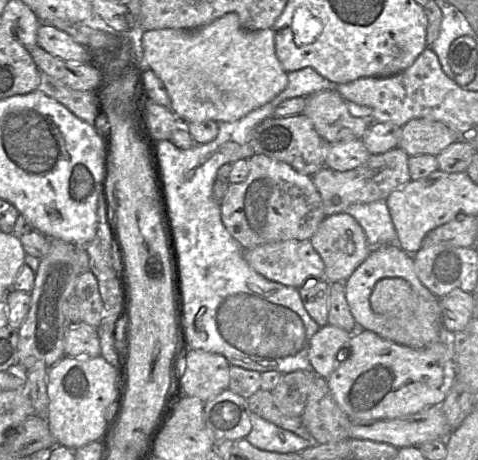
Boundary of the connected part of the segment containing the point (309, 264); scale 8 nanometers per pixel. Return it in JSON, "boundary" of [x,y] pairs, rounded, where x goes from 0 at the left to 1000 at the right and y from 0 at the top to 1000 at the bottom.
{"boundary":[[[600,522],[561,528],[513,543],[513,563],[542,596],[563,609],[584,613],[598,622],[628,626],[638,615],[674,607],[680,578],[669,554],[655,539],[649,522]]]}

